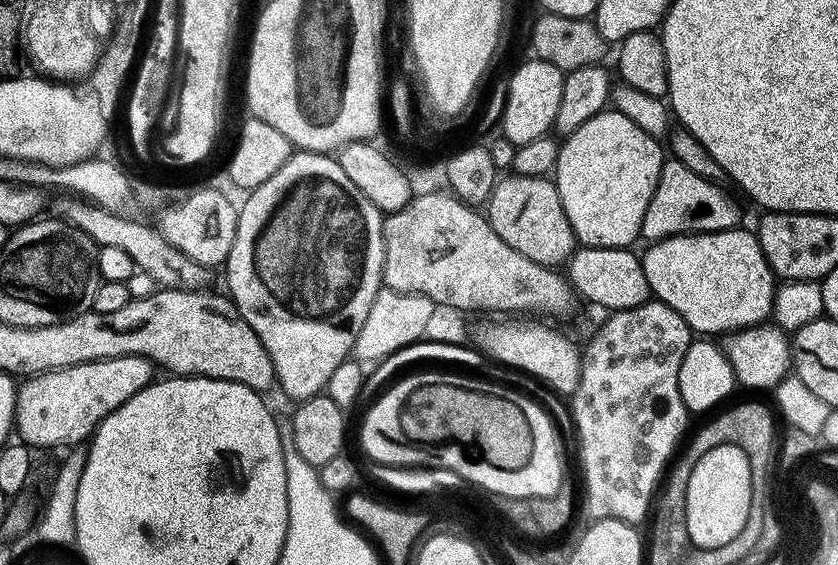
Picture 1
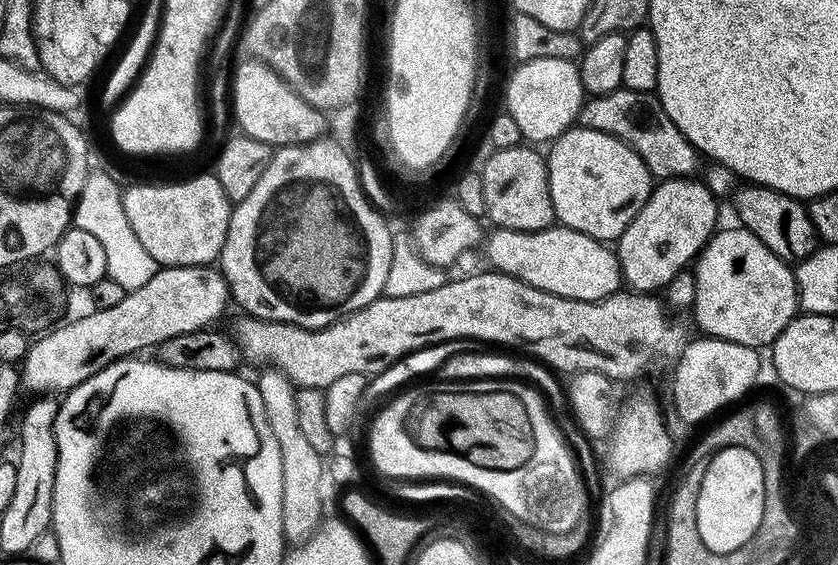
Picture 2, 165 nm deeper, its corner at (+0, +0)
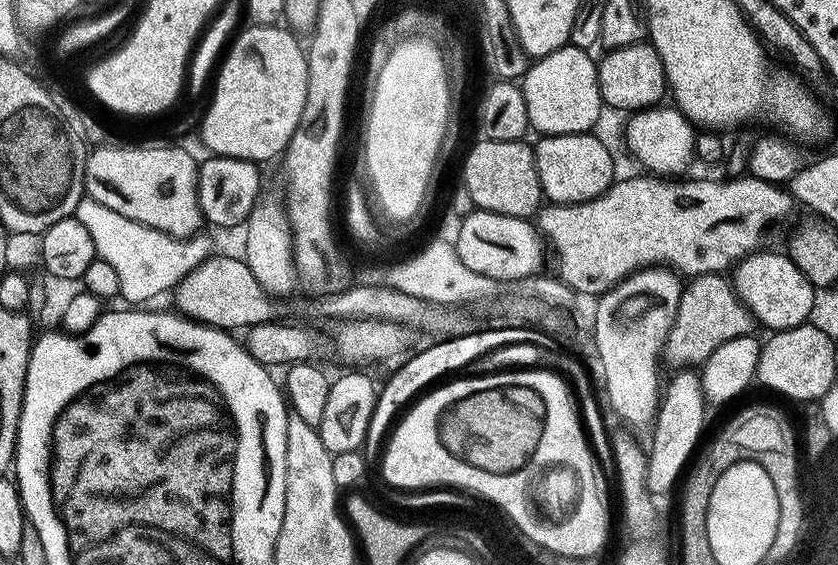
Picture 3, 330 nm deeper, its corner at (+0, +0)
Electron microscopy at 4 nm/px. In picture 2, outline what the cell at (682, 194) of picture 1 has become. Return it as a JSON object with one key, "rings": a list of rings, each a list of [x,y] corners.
{"rings":[[[672,176],[669,180],[660,180],[648,195],[648,201],[636,211],[620,239],[615,241],[614,251],[620,262],[620,274],[631,291],[648,294],[663,289],[695,261],[717,231],[718,196],[711,192],[703,179],[696,179],[692,176]]]}

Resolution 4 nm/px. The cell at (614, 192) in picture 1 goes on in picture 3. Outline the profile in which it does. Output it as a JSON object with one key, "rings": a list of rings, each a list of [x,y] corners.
{"rings":[[[571,132],[569,136],[545,135],[540,141],[535,141],[536,169],[540,171],[540,191],[545,201],[556,206],[587,204],[590,200],[597,200],[612,187],[618,176],[615,166],[612,165],[612,156],[608,153],[607,146],[592,135],[596,134]]]}

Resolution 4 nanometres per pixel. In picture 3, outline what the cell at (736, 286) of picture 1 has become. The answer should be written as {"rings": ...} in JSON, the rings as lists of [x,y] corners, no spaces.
{"rings":[[[760,251],[749,252],[735,265],[736,273],[730,276],[731,287],[757,325],[765,324],[768,330],[796,328],[805,323],[811,317],[808,315],[814,312],[816,288],[783,251]]]}

